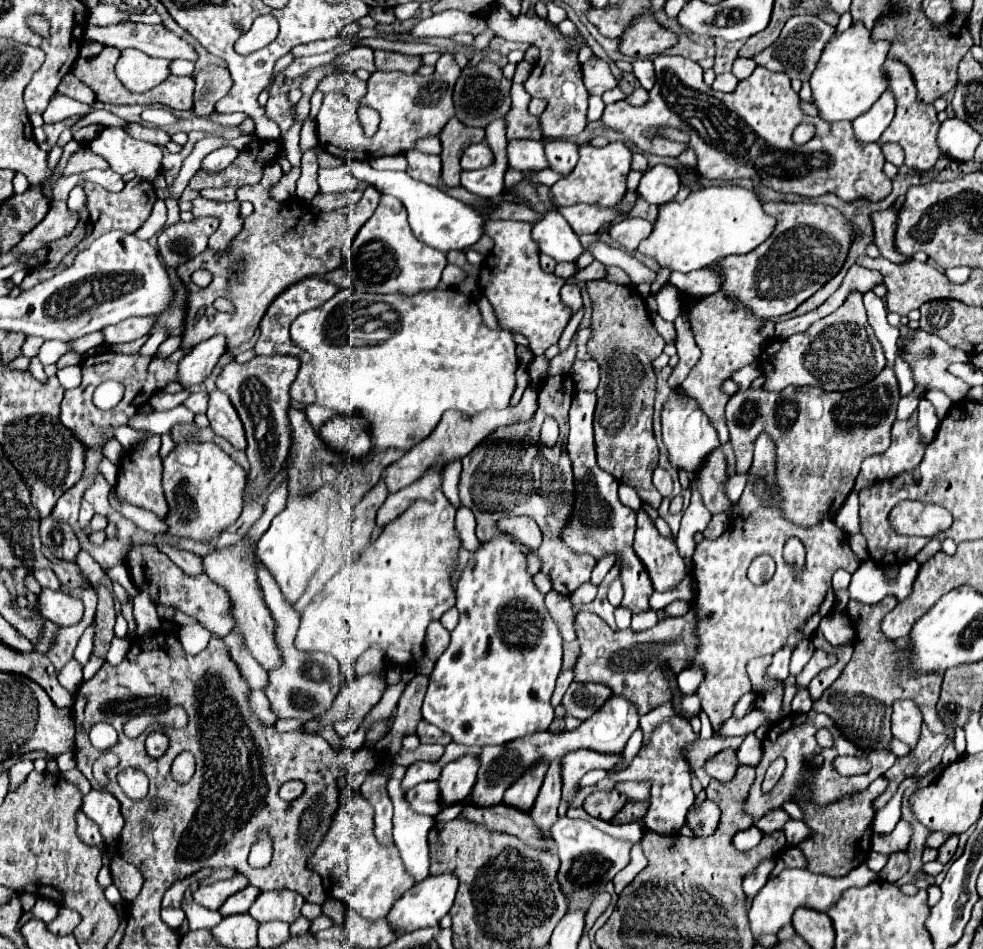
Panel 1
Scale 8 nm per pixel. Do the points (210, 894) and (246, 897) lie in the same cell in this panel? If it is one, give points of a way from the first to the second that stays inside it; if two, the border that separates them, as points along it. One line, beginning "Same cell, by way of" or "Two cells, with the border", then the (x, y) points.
Two cells, with the border (218, 910), (228, 897), (235, 895), (238, 891), (242, 891), (249, 884)

